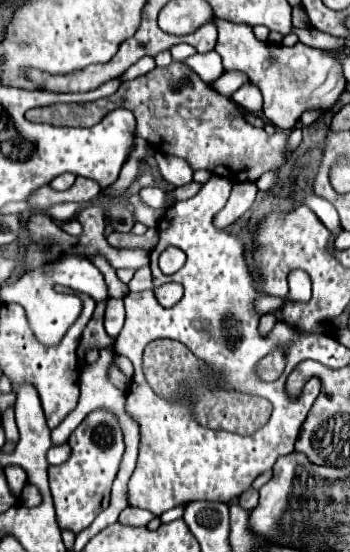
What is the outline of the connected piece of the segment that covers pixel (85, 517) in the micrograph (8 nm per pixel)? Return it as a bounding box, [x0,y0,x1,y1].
[49,409,125,533]

